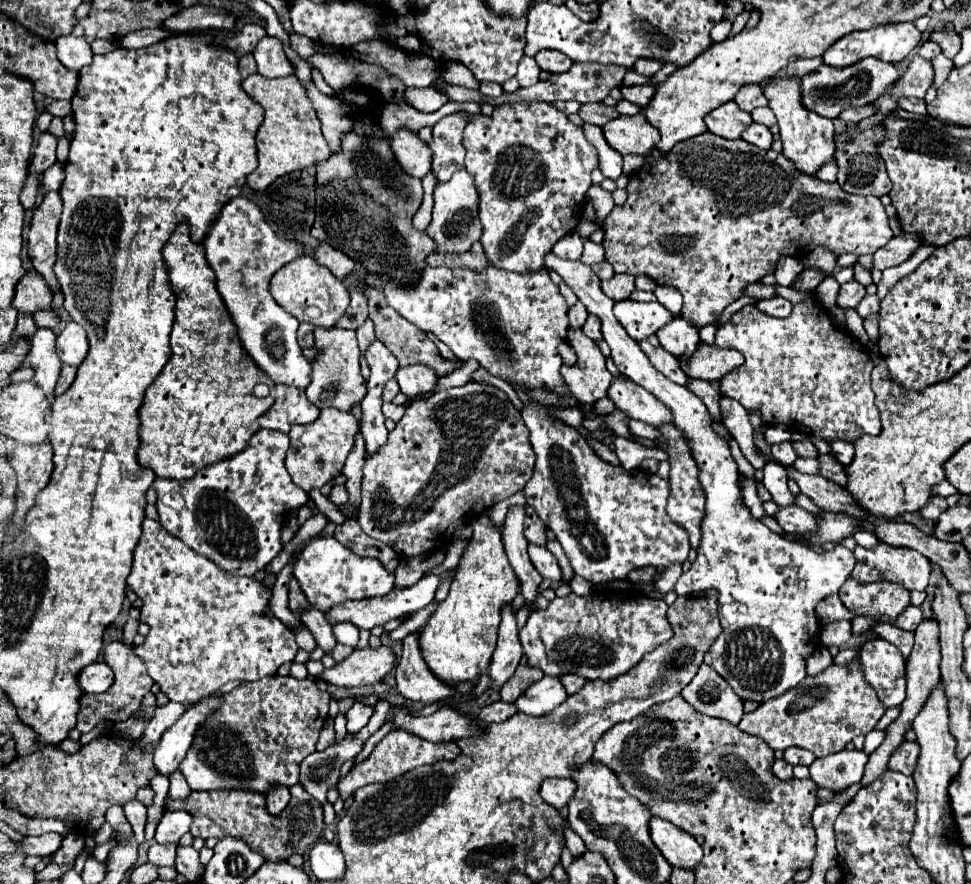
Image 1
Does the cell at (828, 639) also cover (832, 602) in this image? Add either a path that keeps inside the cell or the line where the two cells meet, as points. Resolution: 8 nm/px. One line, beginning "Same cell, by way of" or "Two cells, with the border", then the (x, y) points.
Two cells, with the border (822, 626), (828, 625), (833, 621), (843, 619), (846, 619), (847, 621), (851, 622)

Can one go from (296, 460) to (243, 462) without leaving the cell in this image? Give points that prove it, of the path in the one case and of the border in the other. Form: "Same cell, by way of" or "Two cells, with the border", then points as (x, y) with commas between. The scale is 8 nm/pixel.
Two cells, with the border (288, 434), (290, 437), (290, 447), (286, 454), (285, 467), (293, 483), (297, 487), (301, 487), (308, 494)

